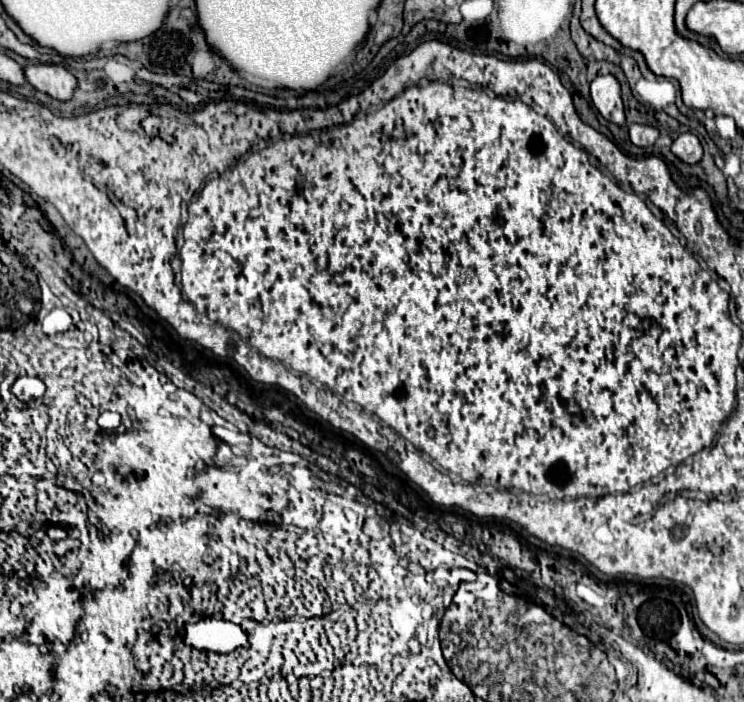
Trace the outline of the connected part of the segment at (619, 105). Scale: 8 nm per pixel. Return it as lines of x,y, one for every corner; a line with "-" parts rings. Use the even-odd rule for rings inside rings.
597,76
591,82
591,100
599,114
615,124
625,124
625,106
621,100
621,86
615,76

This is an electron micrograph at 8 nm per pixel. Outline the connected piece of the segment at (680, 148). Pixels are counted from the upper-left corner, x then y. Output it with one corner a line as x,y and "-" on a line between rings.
689,132
679,134
679,136
673,140
671,152
673,152
679,160
683,160
683,162
687,162
687,164
697,164
697,162
701,160
701,156
703,156
703,148
701,148
699,138
697,138
695,134
689,134

